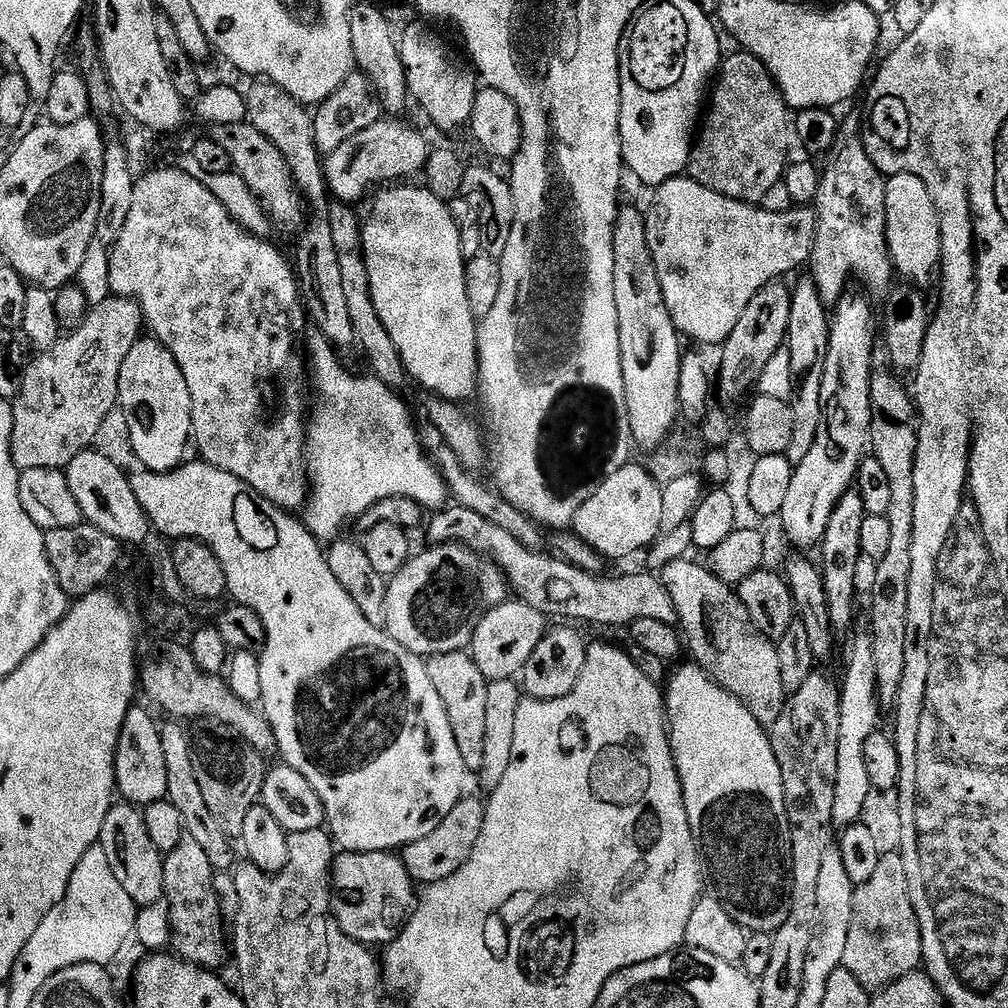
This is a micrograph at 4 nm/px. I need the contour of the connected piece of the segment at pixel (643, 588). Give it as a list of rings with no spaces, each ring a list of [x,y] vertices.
[[[448,506],[433,516],[436,517],[433,520],[431,517],[426,524],[429,545],[462,544],[480,556],[495,560],[508,581],[509,589],[547,618],[561,616],[564,622],[581,620],[584,624],[601,624],[604,628],[616,628],[619,624],[631,626],[638,622],[638,618],[657,619],[671,625],[677,623],[676,607],[663,579],[650,571],[640,570],[633,576],[602,580],[601,575],[575,568],[559,555],[546,556],[545,551],[535,552],[522,546],[522,542],[515,540],[508,531],[494,526],[494,522],[482,518],[482,514],[474,514],[474,510]]]

